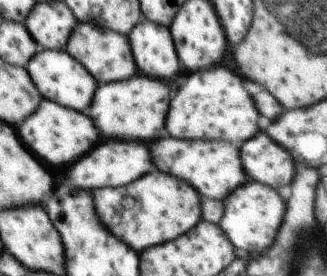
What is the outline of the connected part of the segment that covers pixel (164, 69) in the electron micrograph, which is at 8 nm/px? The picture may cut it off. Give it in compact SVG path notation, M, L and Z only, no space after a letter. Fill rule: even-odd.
M142 18L127 37L138 73L161 81L182 73L169 27Z

